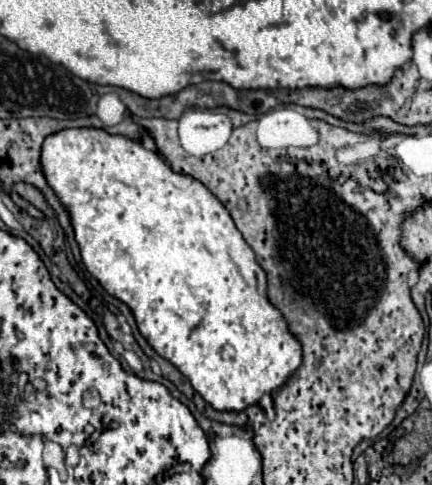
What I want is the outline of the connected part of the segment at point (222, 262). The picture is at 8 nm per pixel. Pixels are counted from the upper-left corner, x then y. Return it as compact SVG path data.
M95 127L63 129L57 133L51 133L41 145L41 171L43 171L49 187L59 197L59 201L67 207L67 213L69 213L69 219L71 219L71 225L75 231L75 241L81 249L81 257L83 257L87 271L101 283L101 287L109 295L117 297L133 311L137 327L139 327L141 335L147 339L147 343L161 357L171 361L191 381L193 389L209 405L213 405L217 411L243 411L247 405L259 403L263 393L273 393L299 367L299 361L301 361L299 341L295 341L295 337L287 329L287 323L283 321L283 317L279 317L279 311L267 301L267 295L265 295L267 277L265 277L263 269L259 267L259 263L255 261L255 253L245 243L243 235L235 227L235 223L233 223L231 215L227 213L227 209L223 207L223 203L201 181L193 179L191 175L175 173L171 169L171 165L163 157L159 157L159 153L147 151L145 147L141 147L141 143L137 143L129 137L123 137L123 135L111 135L111 133L107 133L103 129L95 129Z

